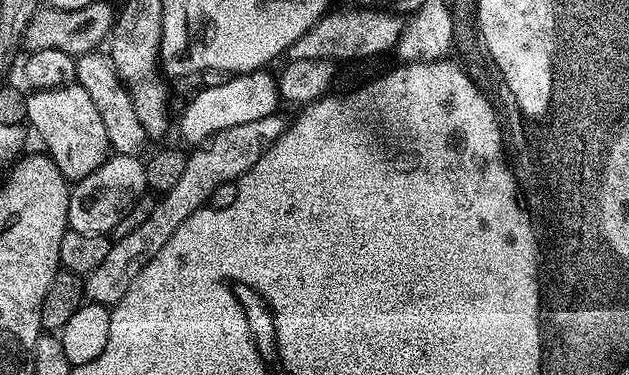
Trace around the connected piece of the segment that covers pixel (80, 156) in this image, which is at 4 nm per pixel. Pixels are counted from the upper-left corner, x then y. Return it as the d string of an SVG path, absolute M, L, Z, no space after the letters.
M79 84L54 88L53 90L37 90L29 93L24 99L26 104L27 125L36 129L38 137L44 141L43 149L69 180L79 180L90 176L110 156L106 124L102 124L102 116L98 116L98 108L94 108L94 100L90 100L90 92Z

